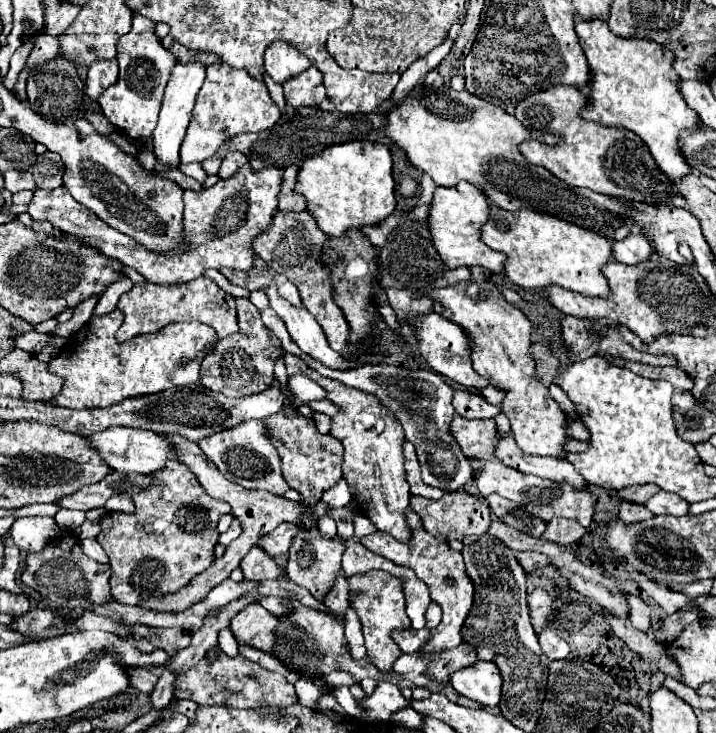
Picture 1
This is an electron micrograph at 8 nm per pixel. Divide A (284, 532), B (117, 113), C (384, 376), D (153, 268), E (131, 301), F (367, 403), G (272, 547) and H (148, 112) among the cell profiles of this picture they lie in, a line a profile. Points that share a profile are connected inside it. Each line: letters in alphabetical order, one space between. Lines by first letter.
A G
B H
C
D
E
F

